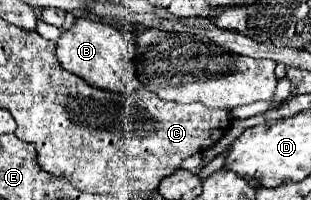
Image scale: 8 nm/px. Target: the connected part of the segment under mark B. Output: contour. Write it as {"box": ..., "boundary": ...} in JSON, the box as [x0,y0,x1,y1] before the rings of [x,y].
{"box":[56,19,142,95],"boundary":[[[76,19],[74,27],[70,31],[64,31],[62,37],[56,41],[56,55],[60,59],[62,69],[78,75],[90,87],[124,95],[134,93],[142,87],[136,77],[136,67],[132,61],[134,53],[136,53],[134,37],[126,37],[116,27],[96,23],[90,19]]]}

